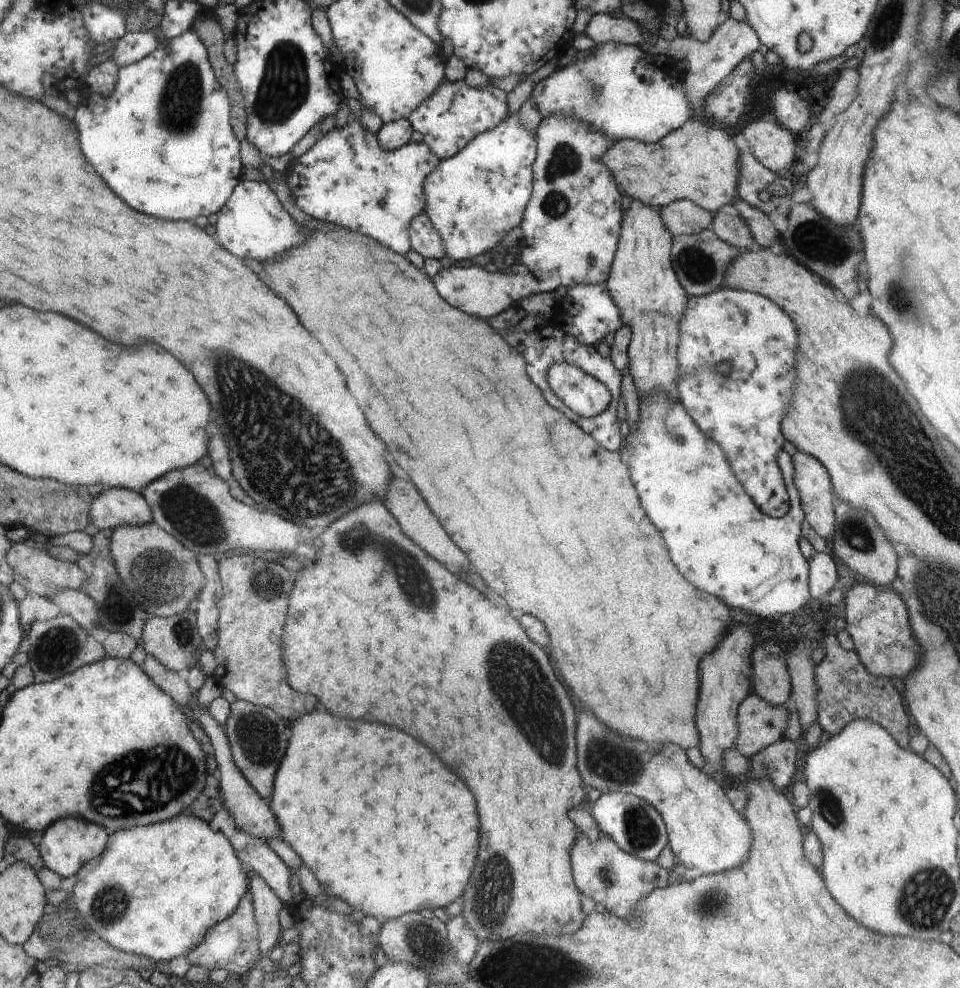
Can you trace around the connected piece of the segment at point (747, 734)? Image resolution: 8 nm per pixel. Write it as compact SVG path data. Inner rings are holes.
M750 692L737 710L738 736L734 748L750 760L763 748L784 738L788 718L786 707L769 705Z

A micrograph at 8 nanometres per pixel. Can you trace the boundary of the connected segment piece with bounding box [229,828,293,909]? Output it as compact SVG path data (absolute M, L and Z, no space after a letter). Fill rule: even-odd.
M238 828L229 841L247 871L263 878L285 904L285 909L288 909L293 897L290 888L290 876L293 871L274 853L268 842L263 838L246 834Z

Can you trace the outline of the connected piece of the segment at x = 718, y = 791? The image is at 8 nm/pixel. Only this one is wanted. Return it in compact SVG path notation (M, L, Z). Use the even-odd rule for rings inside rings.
M582 708L576 720L576 744L580 744L580 768L584 784L603 793L628 793L651 804L662 817L676 861L698 868L702 875L722 872L747 861L752 831L734 810L724 789L709 774L691 763L686 750L666 743L655 751L647 742L624 738Z

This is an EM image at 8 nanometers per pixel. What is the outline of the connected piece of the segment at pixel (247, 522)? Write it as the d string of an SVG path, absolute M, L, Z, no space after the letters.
M206 455L192 466L169 472L148 484L140 493L150 505L155 523L196 556L223 557L234 548L244 550L278 550L294 556L316 560L310 530L278 514L260 512L236 500L227 482L220 478Z

